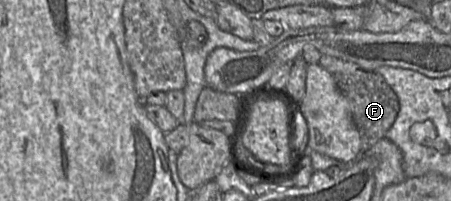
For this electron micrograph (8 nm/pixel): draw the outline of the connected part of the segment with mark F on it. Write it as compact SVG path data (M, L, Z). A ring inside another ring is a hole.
M324 54L321 55L319 64L334 77L339 90L347 99L360 134L362 152L366 152L377 141L385 138L398 117L397 93L377 71L364 70L355 63Z

